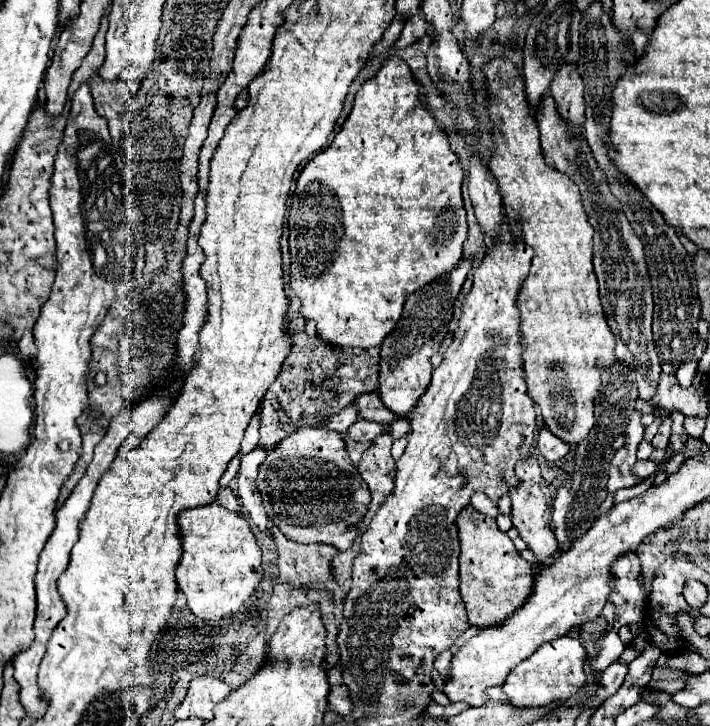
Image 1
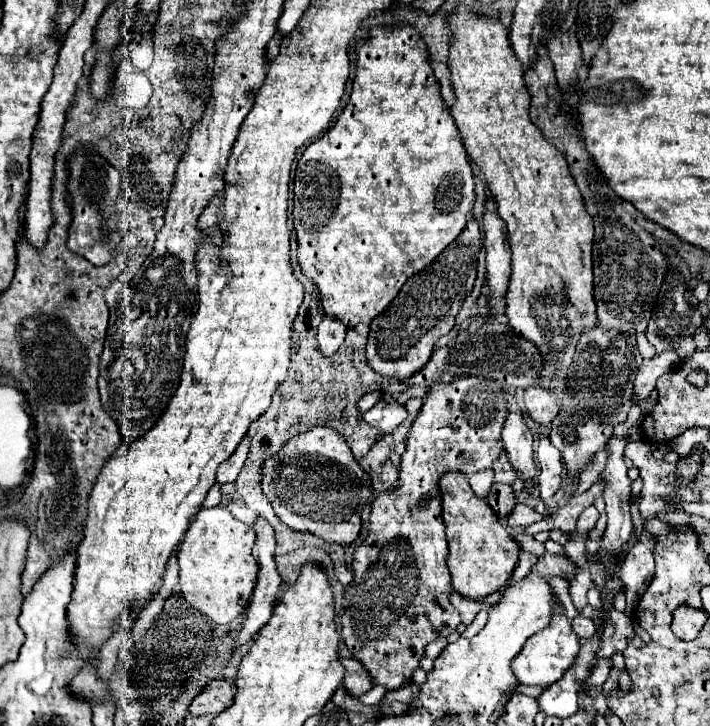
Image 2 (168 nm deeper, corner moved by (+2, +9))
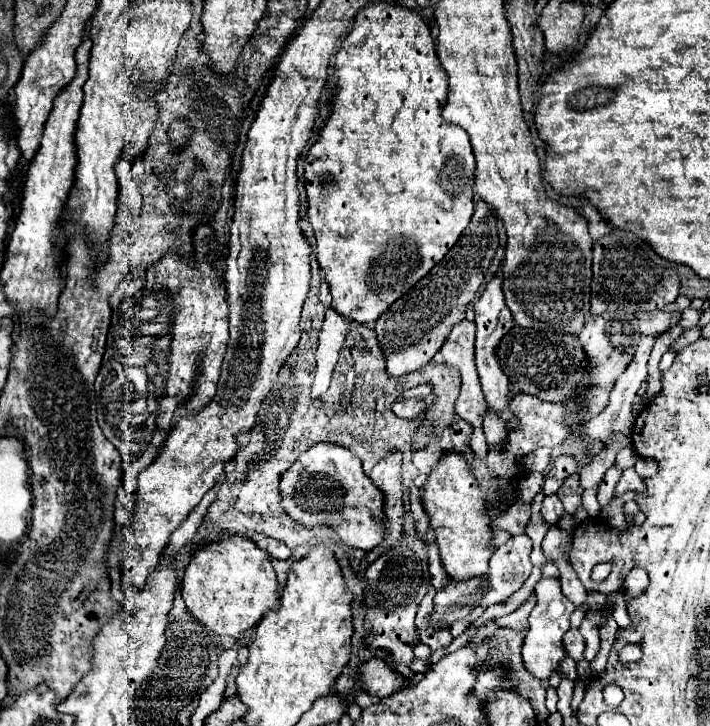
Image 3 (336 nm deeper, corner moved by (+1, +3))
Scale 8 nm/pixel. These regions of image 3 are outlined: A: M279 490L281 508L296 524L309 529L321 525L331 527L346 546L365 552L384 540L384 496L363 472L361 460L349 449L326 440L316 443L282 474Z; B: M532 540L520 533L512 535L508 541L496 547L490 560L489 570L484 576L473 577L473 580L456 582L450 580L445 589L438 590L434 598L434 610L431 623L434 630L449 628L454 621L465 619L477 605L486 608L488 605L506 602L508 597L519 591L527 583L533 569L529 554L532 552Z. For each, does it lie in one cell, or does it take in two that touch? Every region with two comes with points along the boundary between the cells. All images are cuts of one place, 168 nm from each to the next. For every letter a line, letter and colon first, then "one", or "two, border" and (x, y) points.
A: one
B: one

